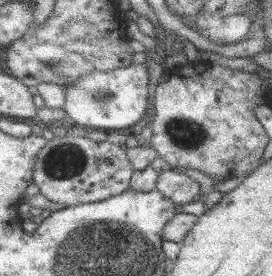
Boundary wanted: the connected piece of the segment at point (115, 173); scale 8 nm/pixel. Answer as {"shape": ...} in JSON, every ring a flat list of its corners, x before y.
{"shape":[[59,136,50,140,39,152,35,184,51,202,75,207,102,202,131,190,135,169,124,145,96,142,82,136]]}

